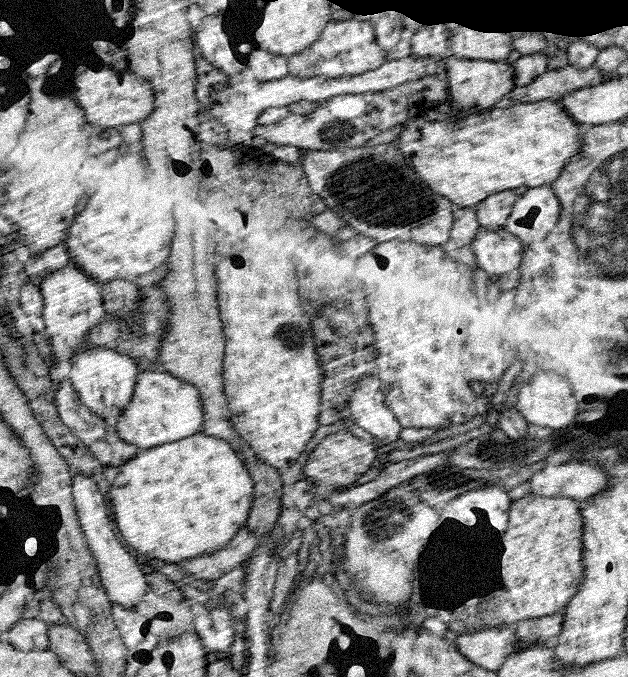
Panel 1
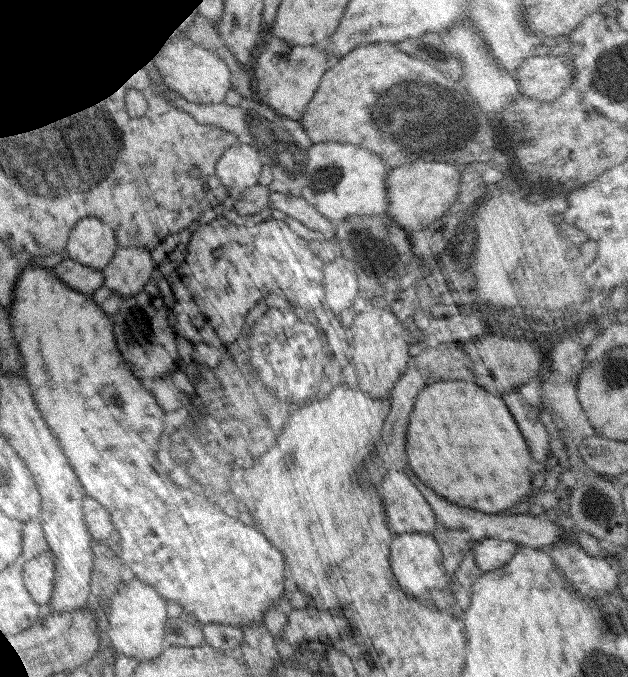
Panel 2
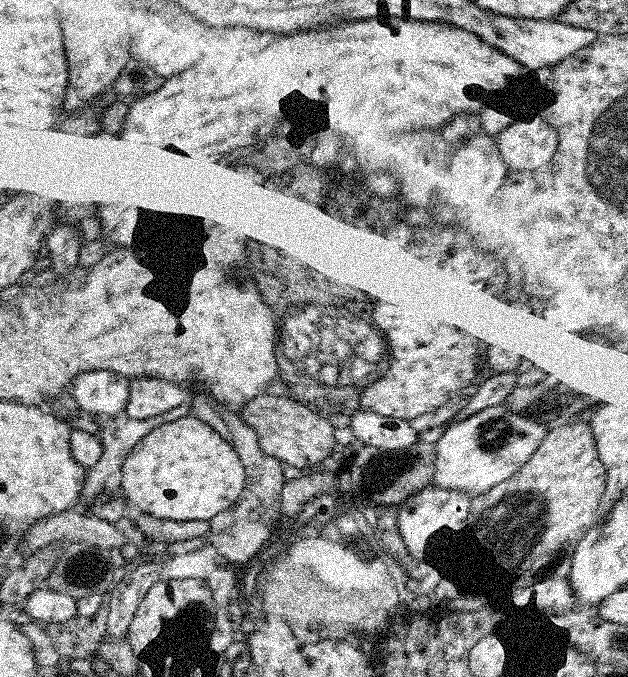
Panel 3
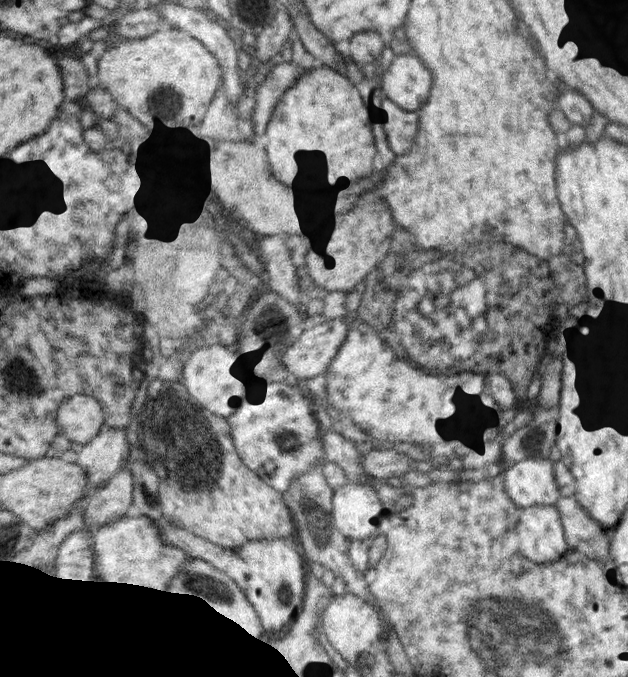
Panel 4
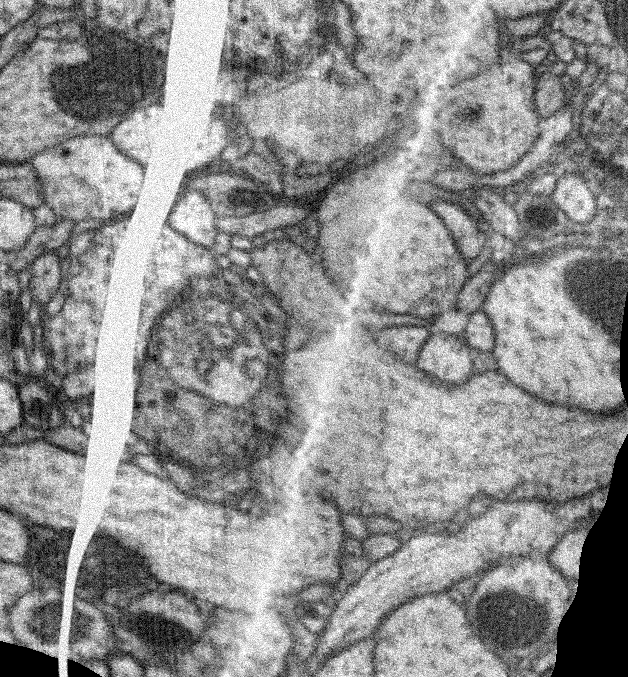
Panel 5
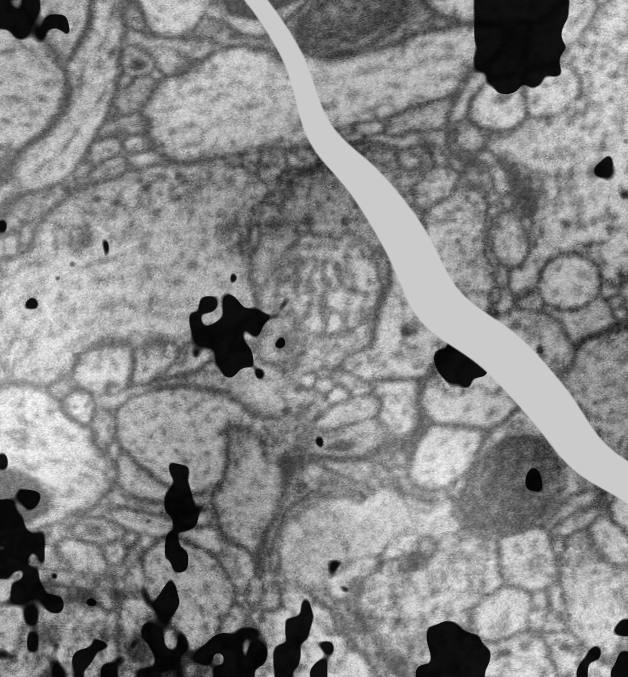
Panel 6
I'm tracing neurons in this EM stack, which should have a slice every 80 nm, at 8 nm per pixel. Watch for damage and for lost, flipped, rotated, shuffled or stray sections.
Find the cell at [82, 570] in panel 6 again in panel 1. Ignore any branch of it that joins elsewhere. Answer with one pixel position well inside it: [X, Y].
[29, 635]

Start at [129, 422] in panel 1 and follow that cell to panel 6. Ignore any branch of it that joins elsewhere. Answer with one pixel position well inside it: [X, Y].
[149, 363]

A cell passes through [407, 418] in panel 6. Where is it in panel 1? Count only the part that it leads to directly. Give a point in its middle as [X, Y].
[368, 410]

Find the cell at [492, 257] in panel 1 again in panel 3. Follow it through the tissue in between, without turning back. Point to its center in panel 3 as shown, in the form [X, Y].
[478, 171]

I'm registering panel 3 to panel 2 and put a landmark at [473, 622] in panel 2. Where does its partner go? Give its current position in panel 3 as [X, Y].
[25, 413]

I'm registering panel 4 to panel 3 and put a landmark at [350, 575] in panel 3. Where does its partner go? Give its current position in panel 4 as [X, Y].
[179, 285]

